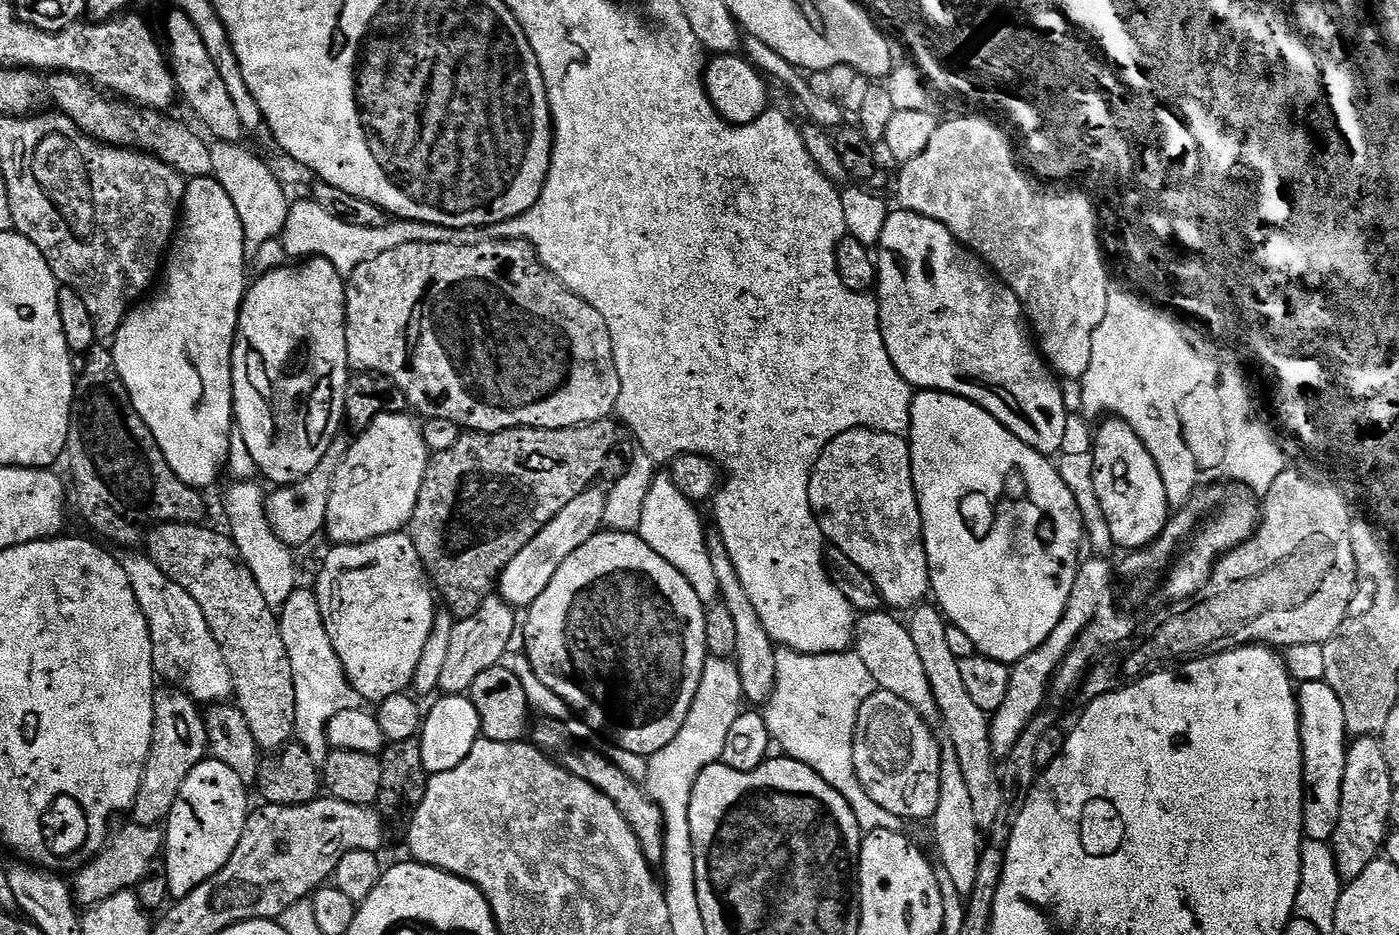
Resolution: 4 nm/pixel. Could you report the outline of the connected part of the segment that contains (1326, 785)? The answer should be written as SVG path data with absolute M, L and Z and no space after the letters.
M1324 680L1301 683L1298 688L1298 703L1300 706L1300 741L1302 742L1302 754L1304 755L1304 783L1306 785L1307 795L1310 797L1304 801L1304 835L1310 840L1328 842L1331 841L1333 834L1336 833L1338 820L1342 814L1342 778L1346 774L1346 758L1350 754L1350 748L1347 748L1347 744L1350 743L1350 737L1348 727L1346 726L1346 714L1342 710L1342 702L1338 698L1338 694L1334 694L1332 687Z

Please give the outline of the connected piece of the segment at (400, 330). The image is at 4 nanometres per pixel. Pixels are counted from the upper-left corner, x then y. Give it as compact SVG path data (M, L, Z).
M487 240L474 246L454 246L453 244L407 244L406 246L398 246L394 250L386 250L386 254L378 254L370 262L356 268L347 277L346 291L348 297L346 298L346 322L344 325L346 326L346 350L348 351L349 369L360 374L385 376L387 380L394 382L394 386L398 386L398 390L402 390L402 394L406 394L409 409L421 417L429 420L454 422L461 430L468 432L501 432L511 428L580 428L583 424L596 424L600 420L608 420L615 413L616 403L620 397L620 383L618 382L618 370L614 366L612 339L610 338L610 330L606 326L606 318L602 318L602 314L598 314L598 310L594 310L594 306L590 306L590 302L578 298L578 294L574 294L553 272L549 272L541 262L536 249L527 240Z

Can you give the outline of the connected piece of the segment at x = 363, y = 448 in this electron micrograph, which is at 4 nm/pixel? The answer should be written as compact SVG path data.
M387 412L378 418L370 427L359 433L357 440L351 441L346 462L334 478L334 490L328 499L324 532L337 544L365 544L374 538L382 538L391 532L407 529L412 522L414 506L426 478L430 463L430 453L424 441L424 429L415 415L403 412Z

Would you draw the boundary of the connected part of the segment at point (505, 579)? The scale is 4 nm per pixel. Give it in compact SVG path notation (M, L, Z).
M587 495L574 498L574 502L570 502L570 506L566 506L566 510L558 514L558 518L551 520L521 550L514 562L510 562L510 566L500 576L498 585L498 595L504 603L516 610L526 610L535 602L538 594L542 594L542 590L550 586L550 580L554 578L554 574L558 574L558 568L566 562L566 558L570 558L570 554L574 554L580 546L586 546L586 542L590 542L594 527L592 528L591 522L588 521L588 499Z

